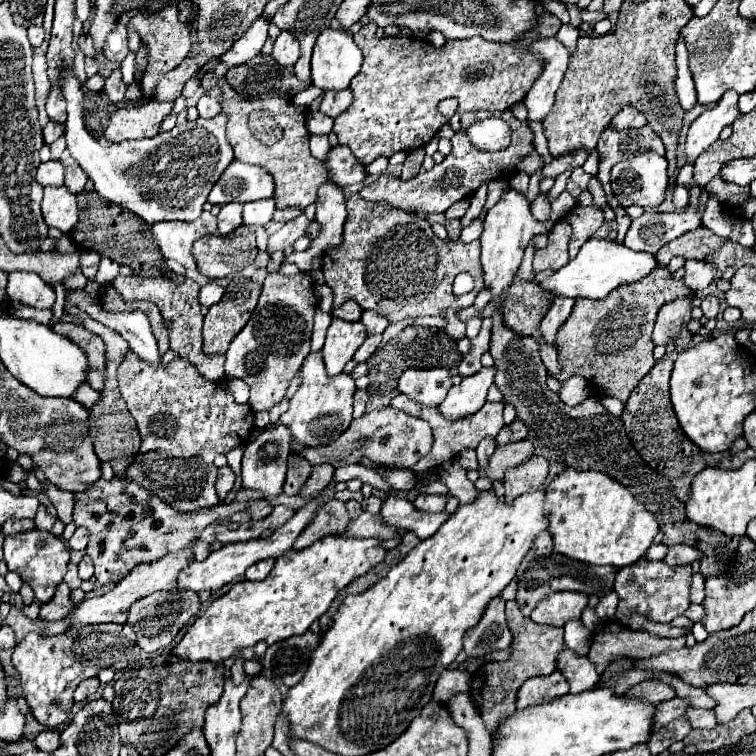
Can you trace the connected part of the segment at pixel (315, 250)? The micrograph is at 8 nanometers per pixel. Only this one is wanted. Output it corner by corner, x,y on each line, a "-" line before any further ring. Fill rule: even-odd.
326,180
320,186
316,200
316,222
322,226
322,232
316,240
312,240
306,252
285,256
282,264
296,264
302,272
310,272
312,260
320,256
322,250
338,246
342,242
342,226
346,220
346,198
342,190
344,188
336,186
336,182
332,180

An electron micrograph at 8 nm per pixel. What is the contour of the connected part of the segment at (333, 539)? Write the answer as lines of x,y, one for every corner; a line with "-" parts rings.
324,536
304,550
288,550
276,558
268,578
260,582
236,582
224,596
216,598
206,612
194,620
172,654
180,658
186,656
188,660
222,662
240,648
254,646
260,640
274,644
294,634
304,634
310,624
330,608
338,590
366,574
382,562
386,554
388,550
382,548
380,538
362,540
340,536

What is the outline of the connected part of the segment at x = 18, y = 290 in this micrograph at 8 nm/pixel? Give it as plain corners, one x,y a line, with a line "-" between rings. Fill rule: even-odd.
10,272
6,294
10,300
32,308
52,308
56,300
52,286
34,272

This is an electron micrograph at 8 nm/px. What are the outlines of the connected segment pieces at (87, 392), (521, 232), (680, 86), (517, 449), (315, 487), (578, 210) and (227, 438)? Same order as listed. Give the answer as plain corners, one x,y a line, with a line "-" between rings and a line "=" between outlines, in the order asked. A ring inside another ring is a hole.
84,382
84,384
80,384
80,386
78,386
78,390
72,394
72,398
74,398
76,402
80,402
82,406
90,408
90,406
92,406
92,402
96,402
100,396
98,396
98,392
96,392
96,390
92,390
92,388
=
506,190
502,194
500,202
496,206
492,206
492,210
488,210
488,214
484,218
484,232
480,236
480,242
482,242
480,262
482,262
484,286
492,292
490,304
496,304
502,298
502,294
510,288
510,284
518,272
524,248
528,246
528,240
532,240
540,232
548,234
548,230
552,226
554,224
550,224
550,222
534,220
530,214
530,204
528,204
526,196
518,194
516,190
=
688,52
676,56
676,68
678,68
678,76
676,76
678,100
684,110
690,110
696,104
696,90
694,90
694,82
688,70
=
528,440
500,446
500,448
496,448
496,452
490,456
488,470
494,470
494,480
502,480
506,466
512,466
512,464
518,464
518,462
526,460
528,454
530,454
530,456
534,454
532,444
530,444
=
328,464
314,466
308,482
304,484
304,490
300,490
300,496
302,496
302,498
312,498
312,496
316,496
320,490
324,490
324,488
330,484
332,474
334,474
334,468
328,466
=
576,204
564,220
570,222
570,226
572,226
572,238
568,244
568,254
570,254
570,258
574,258
578,254
580,246
602,226
604,214
598,206
=
132,350
124,356
124,360
118,366
118,388
128,404
130,414
134,420
138,420
138,432
140,432
140,450
136,458
132,458
132,466
128,466
124,478
136,482
138,486
144,486
146,490
152,490
152,494
160,494
164,502
170,506
176,506
176,510
198,510
216,506
218,496
214,490
218,468
214,466
214,456
224,454
240,444
246,442
250,430
254,428
254,412
248,404
236,404
232,394
224,390
224,382
208,382
200,378
198,370
186,362
184,358
178,358
176,362
170,362
166,366
152,368
146,362
142,362

